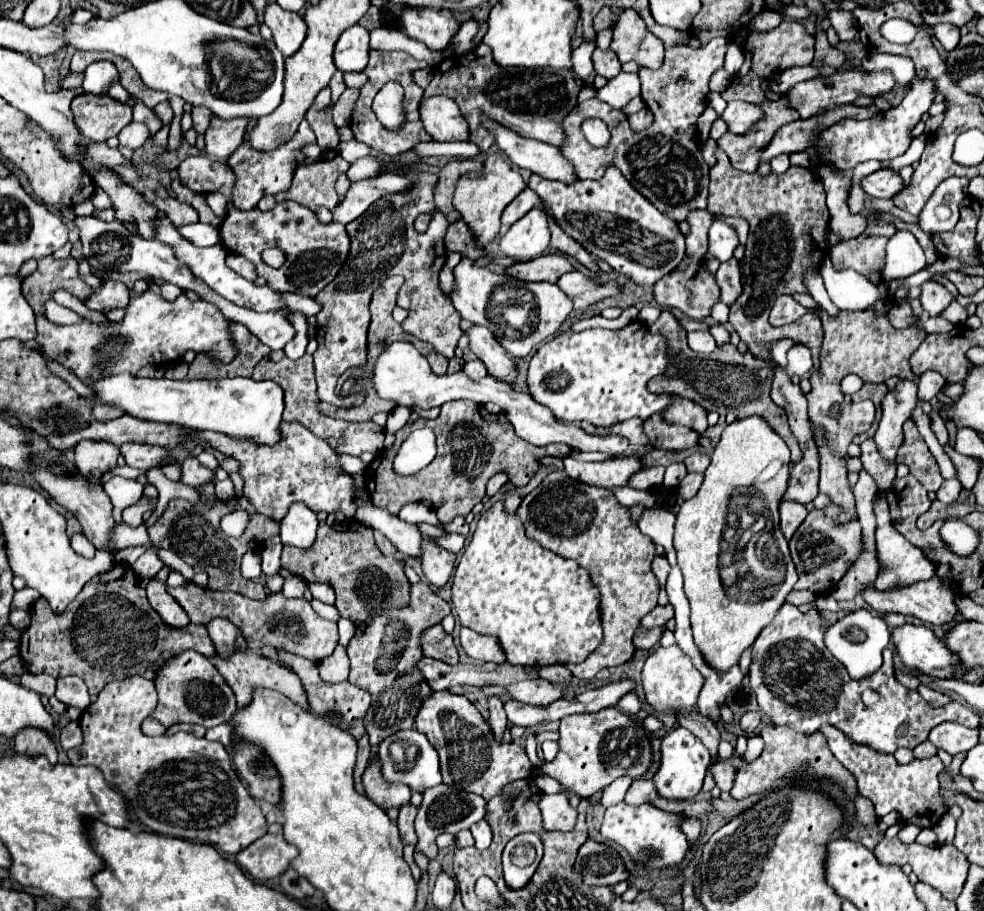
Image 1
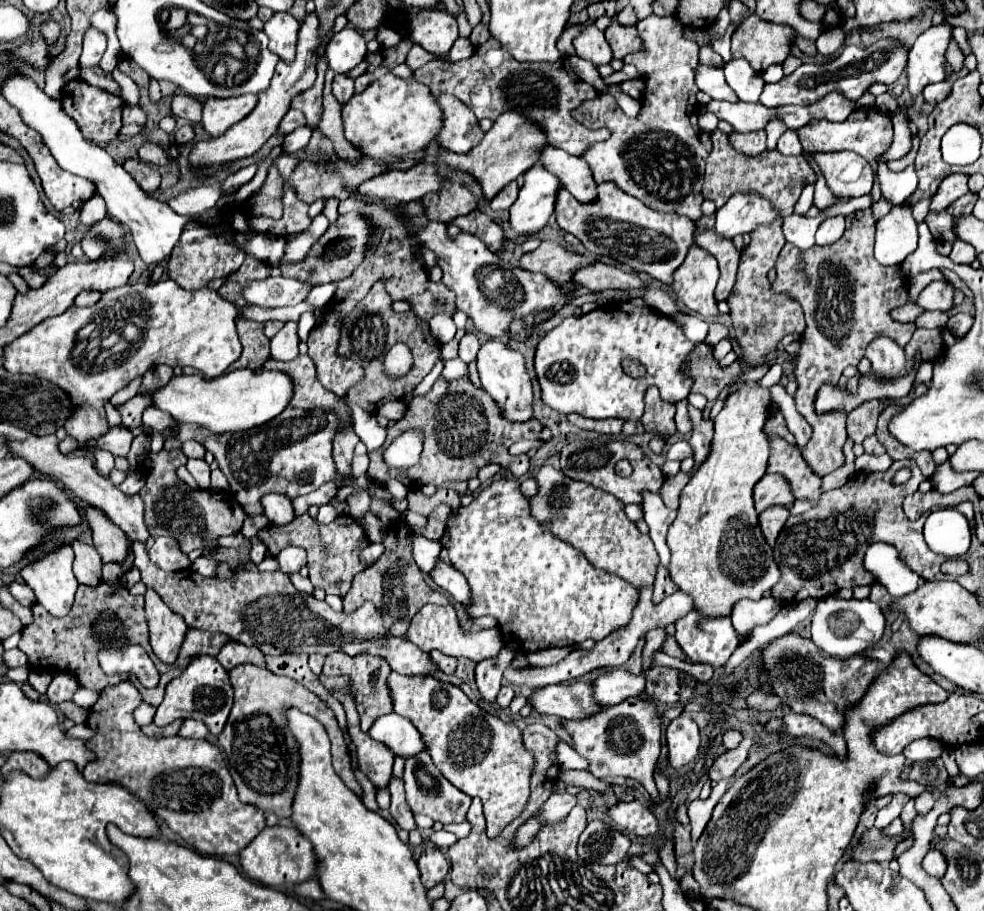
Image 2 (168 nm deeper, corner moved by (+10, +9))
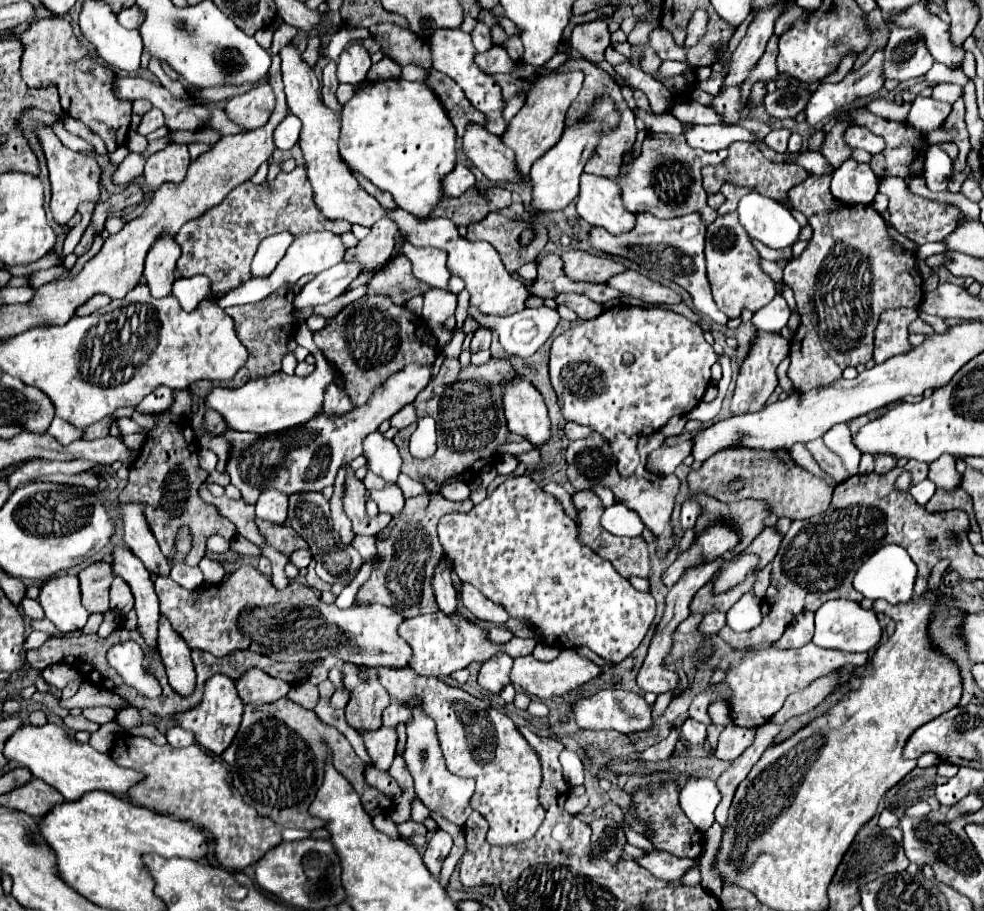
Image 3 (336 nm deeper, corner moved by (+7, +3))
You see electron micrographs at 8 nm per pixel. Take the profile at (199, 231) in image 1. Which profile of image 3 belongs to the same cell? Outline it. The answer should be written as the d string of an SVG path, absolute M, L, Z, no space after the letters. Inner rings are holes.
M168 232L158 236L152 248L148 250L144 264L144 278L154 298L170 294L178 258L180 258L180 244Z

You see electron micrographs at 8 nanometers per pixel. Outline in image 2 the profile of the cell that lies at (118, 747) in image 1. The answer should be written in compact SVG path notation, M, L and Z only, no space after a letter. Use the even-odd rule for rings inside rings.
M125 680L119 686L105 688L97 704L91 708L87 724L95 732L95 738L87 742L87 748L97 754L97 760L89 762L83 770L87 782L113 782L127 788L133 796L143 800L147 808L165 820L173 832L187 840L197 852L207 856L231 856L241 852L263 828L265 814L255 806L245 806L235 790L233 778L223 762L221 750L209 740L185 740L179 736L171 738L147 738L133 720L133 710L141 704L141 694L133 682Z

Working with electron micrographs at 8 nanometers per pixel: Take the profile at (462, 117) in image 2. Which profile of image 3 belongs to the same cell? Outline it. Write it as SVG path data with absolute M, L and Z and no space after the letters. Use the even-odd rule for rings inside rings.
M470 122L462 136L466 158L492 182L518 182L516 164L510 148L504 148L500 136L490 134L484 126Z

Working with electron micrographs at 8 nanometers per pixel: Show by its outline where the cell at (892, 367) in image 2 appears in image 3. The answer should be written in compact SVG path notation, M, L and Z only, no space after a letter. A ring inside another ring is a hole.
M918 308L888 310L880 316L874 338L874 362L880 364L896 354L906 354L912 344L908 342L908 324L920 314Z

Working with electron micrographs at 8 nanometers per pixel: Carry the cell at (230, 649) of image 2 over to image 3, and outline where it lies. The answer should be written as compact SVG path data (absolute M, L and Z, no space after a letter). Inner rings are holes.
M248 668L238 680L234 680L234 684L244 704L248 702L266 704L278 700L280 696L286 696L290 690L290 684L268 676L260 668Z

